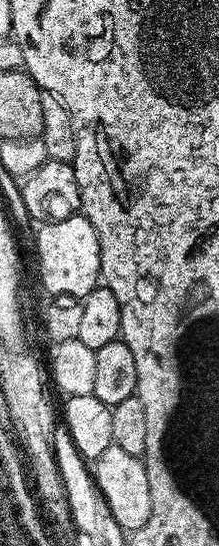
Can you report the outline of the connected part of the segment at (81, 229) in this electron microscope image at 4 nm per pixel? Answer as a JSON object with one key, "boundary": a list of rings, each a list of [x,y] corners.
{"boundary":[[[83,213],[70,216],[66,220],[57,222],[45,222],[39,227],[36,234],[36,258],[40,261],[40,282],[49,290],[49,295],[65,294],[71,298],[83,300],[91,290],[95,290],[100,277],[100,245],[98,236],[90,224],[90,220],[85,218]]]}

